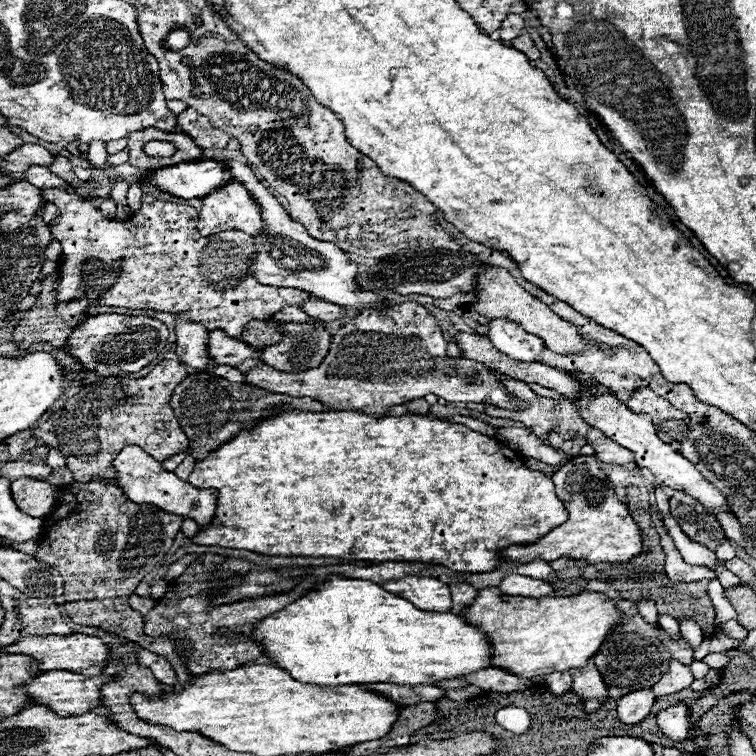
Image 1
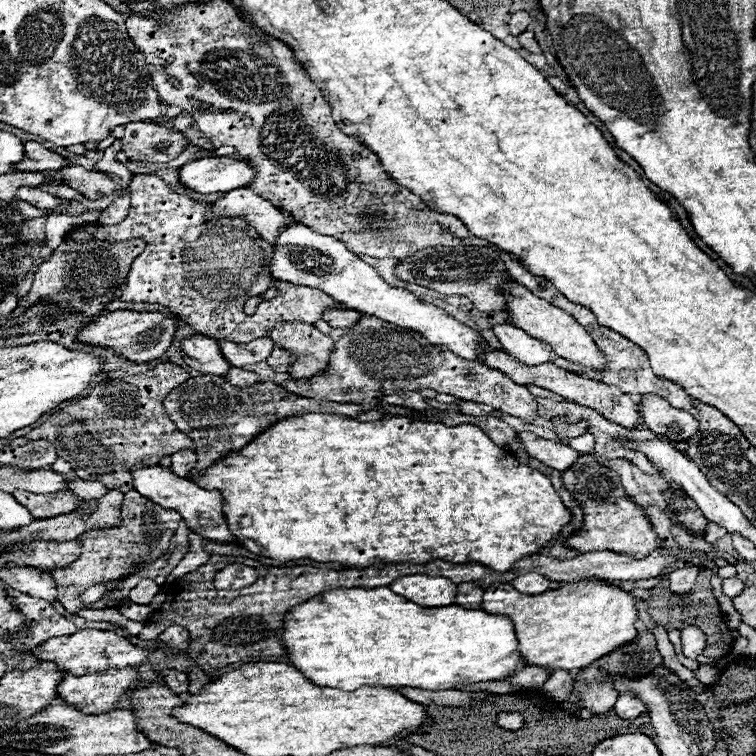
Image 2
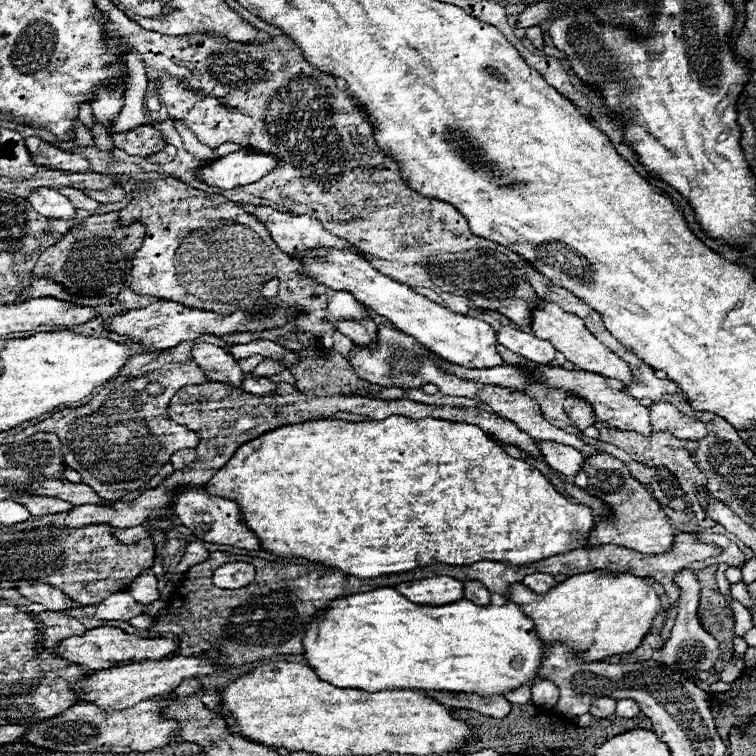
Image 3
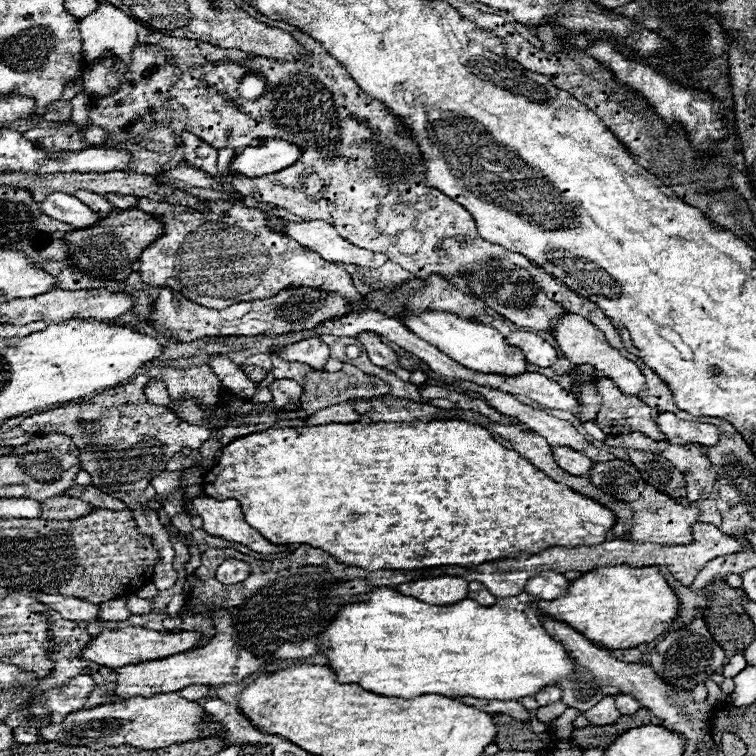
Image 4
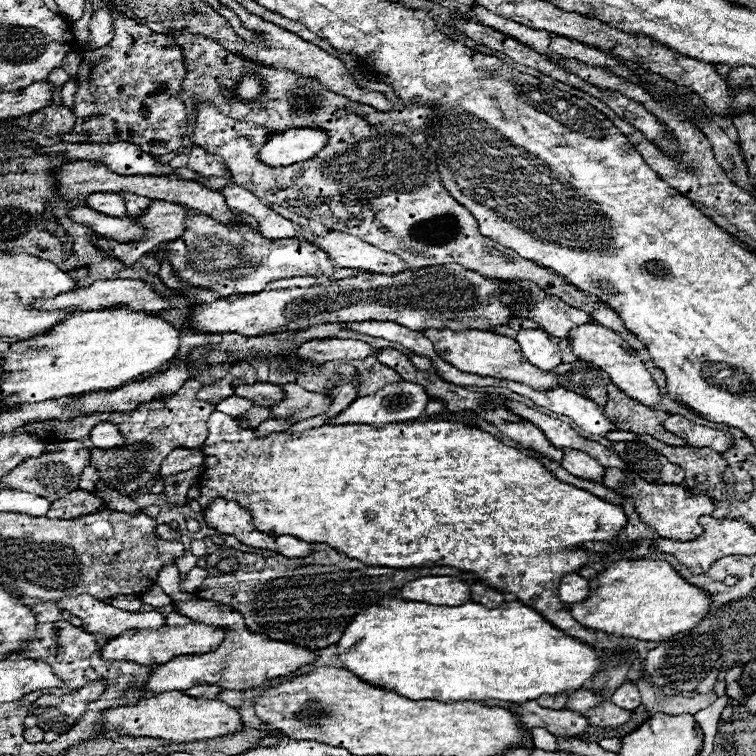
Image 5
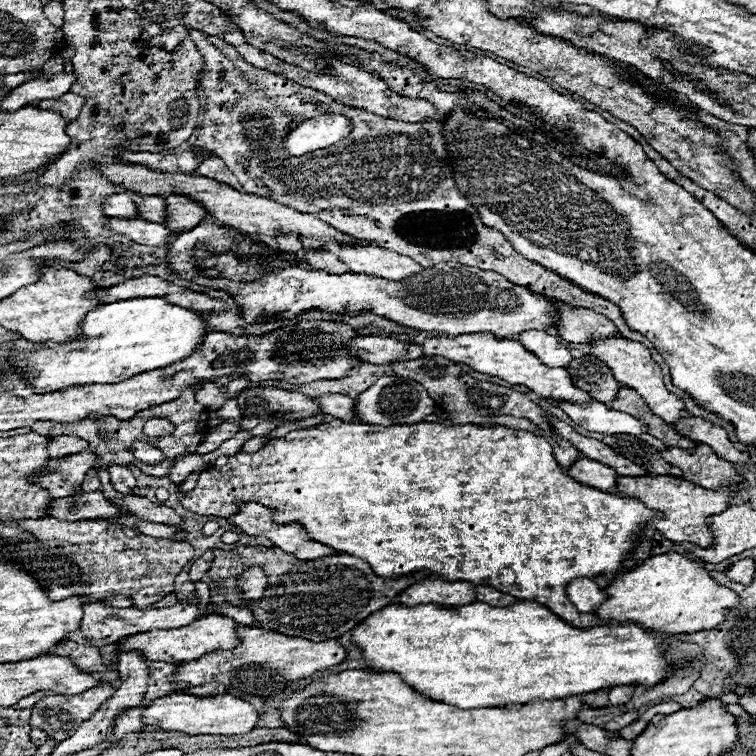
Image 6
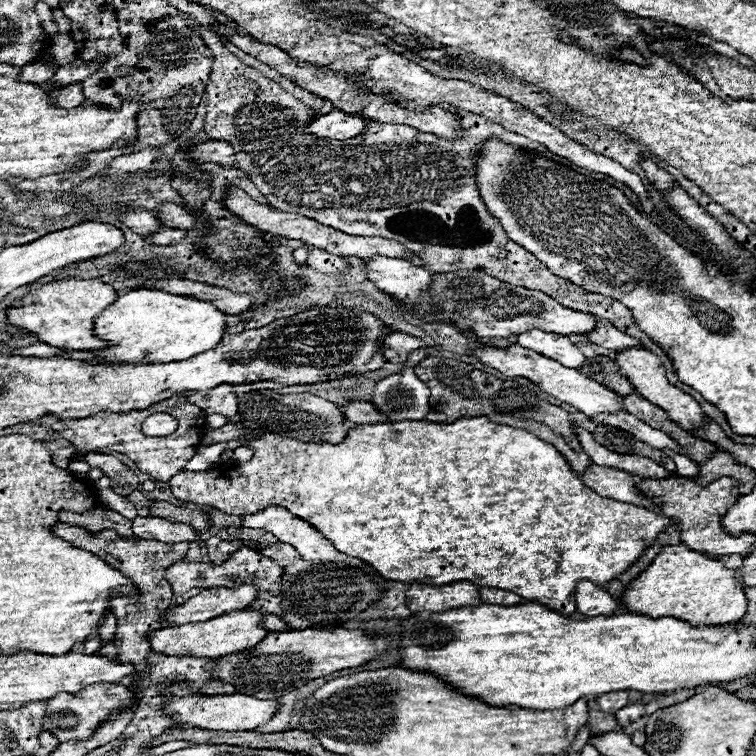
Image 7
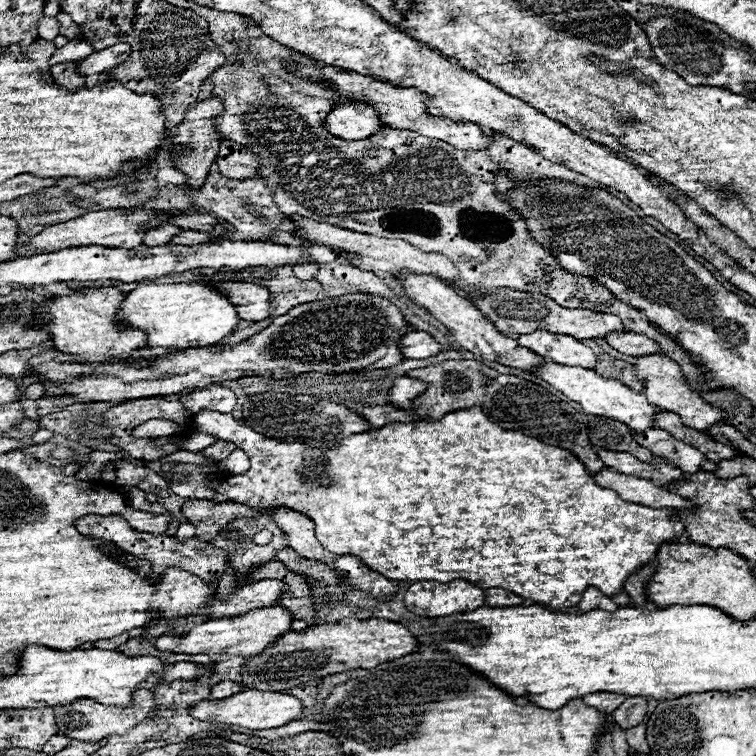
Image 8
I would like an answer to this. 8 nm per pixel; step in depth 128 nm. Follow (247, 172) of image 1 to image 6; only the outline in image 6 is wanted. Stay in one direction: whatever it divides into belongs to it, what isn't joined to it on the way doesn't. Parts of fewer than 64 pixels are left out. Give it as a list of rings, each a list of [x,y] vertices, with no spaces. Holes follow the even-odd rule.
[[[460,334],[460,336],[434,336],[428,338],[424,344],[424,354],[440,354],[448,360],[454,362],[464,362],[476,372],[484,372],[490,376],[498,376],[510,384],[524,384],[532,392],[536,392],[542,398],[554,398],[554,400],[564,400],[572,404],[590,404],[596,402],[588,392],[580,390],[574,386],[570,380],[566,368],[550,368],[546,364],[540,364],[540,360],[518,340],[508,340],[508,338],[496,338],[492,334]]]

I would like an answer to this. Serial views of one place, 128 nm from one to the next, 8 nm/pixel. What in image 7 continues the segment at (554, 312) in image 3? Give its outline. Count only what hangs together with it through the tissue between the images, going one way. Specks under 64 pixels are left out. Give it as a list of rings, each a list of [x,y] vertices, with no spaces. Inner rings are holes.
[[[628,348],[628,352],[618,352],[616,356],[616,362],[620,364],[620,370],[624,372],[624,376],[628,376],[632,380],[632,384],[636,386],[636,390],[648,400],[652,402],[654,406],[660,406],[662,410],[668,412],[668,416],[678,424],[682,426],[684,430],[692,430],[692,428],[698,428],[704,420],[708,420],[708,416],[702,412],[700,404],[686,392],[682,392],[680,388],[672,386],[666,378],[666,370],[662,366],[662,360],[646,350],[646,348]]]

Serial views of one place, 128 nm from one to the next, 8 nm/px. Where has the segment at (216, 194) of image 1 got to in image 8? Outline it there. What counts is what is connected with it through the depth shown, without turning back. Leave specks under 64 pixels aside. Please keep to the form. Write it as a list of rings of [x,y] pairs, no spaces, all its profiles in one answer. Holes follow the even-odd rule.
[[[410,272],[400,274],[398,278],[404,286],[404,292],[410,296],[410,300],[414,300],[418,306],[426,308],[430,314],[434,314],[456,336],[456,342],[464,350],[474,352],[476,356],[480,356],[484,360],[492,360],[492,362],[512,366],[512,368],[520,368],[520,370],[526,370],[526,372],[534,372],[534,370],[538,370],[540,366],[546,364],[546,360],[542,356],[534,354],[528,348],[518,346],[516,340],[498,332],[496,326],[492,324],[492,320],[488,320],[470,300],[458,296],[458,292],[454,288],[446,286],[442,280],[438,280],[434,276],[416,276],[416,274],[410,274]]]

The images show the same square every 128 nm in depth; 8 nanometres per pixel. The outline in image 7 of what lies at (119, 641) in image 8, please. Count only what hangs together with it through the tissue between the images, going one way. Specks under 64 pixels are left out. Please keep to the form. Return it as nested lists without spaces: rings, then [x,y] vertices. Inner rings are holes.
[[[106,614],[104,624],[102,624],[102,628],[100,628],[100,640],[102,640],[104,644],[108,644],[108,642],[112,642],[114,634],[116,634],[116,618],[114,618],[114,614]]]

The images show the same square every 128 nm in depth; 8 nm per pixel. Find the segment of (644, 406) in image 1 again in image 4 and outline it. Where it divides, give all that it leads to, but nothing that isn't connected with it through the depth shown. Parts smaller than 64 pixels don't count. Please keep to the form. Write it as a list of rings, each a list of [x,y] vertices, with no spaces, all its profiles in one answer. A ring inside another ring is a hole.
[[[660,412],[656,422],[672,444],[704,444],[704,446],[718,444],[718,428],[714,424],[680,420],[672,412]]]

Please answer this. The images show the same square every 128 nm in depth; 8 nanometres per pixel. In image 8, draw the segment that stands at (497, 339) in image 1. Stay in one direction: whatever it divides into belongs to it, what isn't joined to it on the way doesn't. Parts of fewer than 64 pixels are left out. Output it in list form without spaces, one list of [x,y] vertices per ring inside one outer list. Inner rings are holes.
[[[536,330],[532,334],[522,334],[518,338],[518,344],[544,356],[546,360],[552,360],[556,364],[564,366],[582,366],[582,368],[594,368],[596,366],[596,354],[592,348],[584,346],[580,340],[564,334],[550,334],[546,330]]]

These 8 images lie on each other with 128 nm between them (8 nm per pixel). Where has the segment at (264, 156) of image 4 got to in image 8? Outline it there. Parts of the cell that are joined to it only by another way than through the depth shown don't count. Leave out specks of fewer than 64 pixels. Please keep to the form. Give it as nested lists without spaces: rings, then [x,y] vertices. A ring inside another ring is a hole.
[[[348,102],[332,108],[332,112],[326,118],[326,128],[334,136],[358,140],[378,134],[384,128],[384,124],[380,122],[376,110],[370,104]]]

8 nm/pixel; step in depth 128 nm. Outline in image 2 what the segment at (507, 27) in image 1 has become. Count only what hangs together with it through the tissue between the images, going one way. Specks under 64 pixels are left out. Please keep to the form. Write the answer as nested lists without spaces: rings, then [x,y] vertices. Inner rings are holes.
[[[520,10],[520,12],[512,14],[512,16],[510,16],[510,20],[508,20],[510,34],[512,34],[512,36],[522,34],[522,32],[528,28],[528,24],[530,24],[530,22],[532,22],[532,14],[530,14],[530,12],[526,12],[526,10]]]

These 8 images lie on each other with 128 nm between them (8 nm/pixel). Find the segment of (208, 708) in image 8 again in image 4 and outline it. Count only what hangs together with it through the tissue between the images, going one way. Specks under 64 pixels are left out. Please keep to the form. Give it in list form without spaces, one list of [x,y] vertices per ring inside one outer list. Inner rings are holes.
[[[168,692],[150,698],[136,696],[116,704],[102,704],[74,712],[60,724],[40,728],[40,736],[48,742],[58,742],[64,746],[86,746],[92,750],[120,744],[132,744],[138,748],[166,748],[168,744],[180,744],[200,738],[200,728],[206,722],[204,718],[206,712],[198,702],[188,702],[178,692]]]

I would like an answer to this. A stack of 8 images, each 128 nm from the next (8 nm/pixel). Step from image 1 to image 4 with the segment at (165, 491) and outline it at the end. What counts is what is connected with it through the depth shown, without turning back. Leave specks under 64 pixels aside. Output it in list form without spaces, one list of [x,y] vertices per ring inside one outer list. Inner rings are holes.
[[[184,496],[184,504],[190,502],[190,510],[186,510],[190,516],[200,516],[202,518],[202,528],[210,536],[220,536],[228,542],[238,542],[248,546],[254,552],[260,554],[274,554],[274,552],[286,552],[290,546],[276,546],[268,542],[260,532],[250,528],[244,518],[240,504],[232,498],[228,500],[216,500],[208,496],[198,496],[198,498],[188,498]]]

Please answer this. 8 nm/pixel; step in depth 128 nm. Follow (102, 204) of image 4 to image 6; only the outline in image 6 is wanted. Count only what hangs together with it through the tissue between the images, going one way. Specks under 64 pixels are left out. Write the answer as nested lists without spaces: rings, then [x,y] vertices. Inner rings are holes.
[[[114,194],[106,200],[104,204],[104,212],[110,216],[110,218],[126,218],[126,220],[132,220],[132,218],[138,218],[138,208],[136,208],[136,202],[126,196],[126,194]]]

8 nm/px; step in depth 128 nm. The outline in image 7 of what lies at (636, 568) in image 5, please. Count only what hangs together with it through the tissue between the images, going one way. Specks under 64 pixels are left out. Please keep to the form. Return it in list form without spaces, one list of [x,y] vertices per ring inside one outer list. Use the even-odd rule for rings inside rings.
[[[684,544],[664,546],[656,554],[654,562],[626,586],[618,600],[626,604],[630,612],[652,618],[680,616],[680,620],[688,620],[690,624],[732,624],[738,622],[748,608],[744,584],[736,578],[736,572],[726,568],[722,560],[708,558]]]

